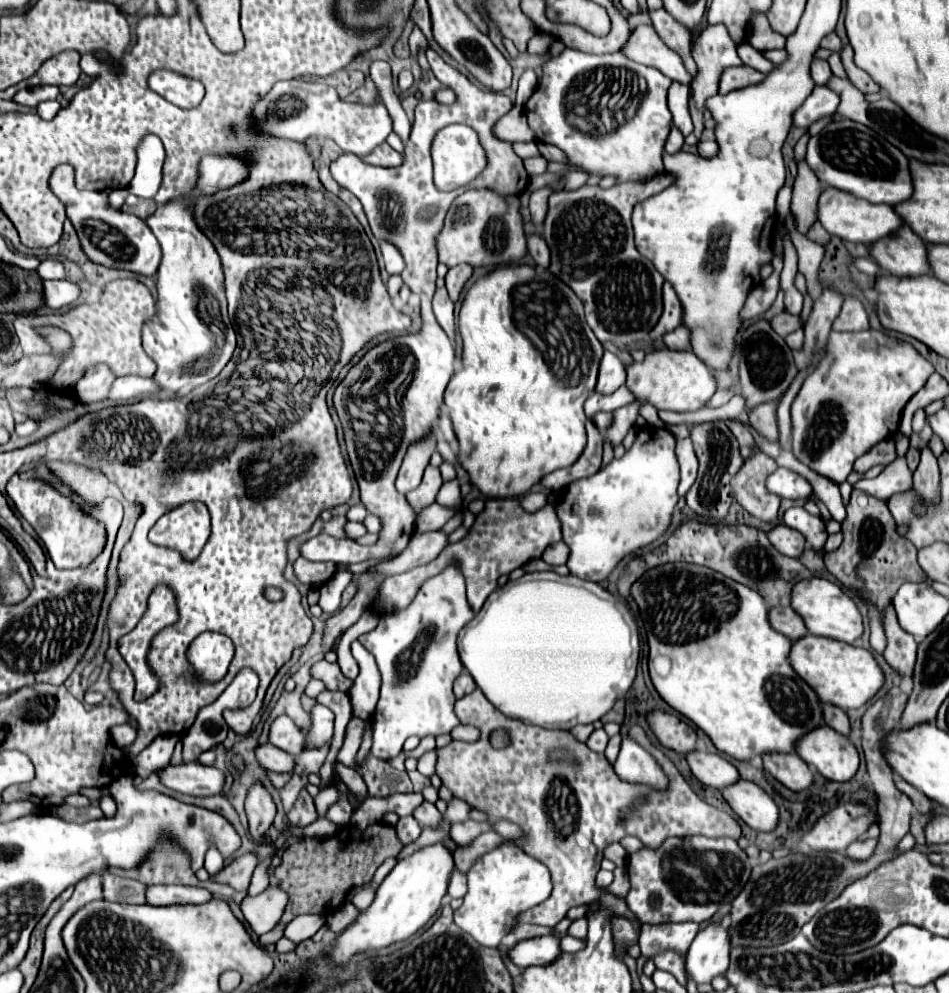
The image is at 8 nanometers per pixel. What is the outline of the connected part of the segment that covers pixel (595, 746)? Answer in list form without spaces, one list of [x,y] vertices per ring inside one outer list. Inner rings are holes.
[[[594,729],[592,735],[590,735],[588,741],[586,741],[586,745],[588,745],[592,751],[596,751],[596,753],[604,753],[606,743],[608,743],[608,735],[606,735],[604,729]]]

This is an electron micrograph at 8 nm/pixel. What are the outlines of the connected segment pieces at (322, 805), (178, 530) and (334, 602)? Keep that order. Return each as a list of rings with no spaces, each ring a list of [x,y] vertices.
[[[332,787],[332,789],[322,789],[322,791],[318,793],[318,797],[314,797],[318,817],[324,817],[326,809],[328,809],[332,803],[336,803],[336,799],[338,799],[338,791],[336,791],[334,787]]]
[[[190,501],[160,517],[150,529],[154,545],[174,549],[184,561],[194,561],[210,535],[210,515],[204,503]]]
[[[337,571],[336,575],[320,589],[320,599],[318,605],[322,607],[324,613],[334,613],[340,607],[340,595],[352,579],[352,574],[348,571]]]

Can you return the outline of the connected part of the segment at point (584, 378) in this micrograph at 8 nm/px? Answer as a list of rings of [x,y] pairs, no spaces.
[[[518,265],[518,267],[500,267],[496,271],[492,271],[490,275],[478,279],[468,295],[464,297],[462,309],[460,309],[460,317],[458,317],[458,329],[462,335],[462,343],[464,343],[464,353],[462,353],[462,369],[458,373],[454,373],[454,377],[450,379],[446,393],[444,393],[444,405],[450,413],[450,419],[454,423],[454,433],[458,437],[460,449],[458,449],[458,461],[462,465],[462,469],[468,473],[470,483],[484,493],[486,497],[494,497],[494,499],[504,499],[504,497],[518,497],[528,493],[534,485],[538,485],[542,481],[544,475],[556,471],[556,469],[564,469],[570,467],[572,463],[576,463],[576,459],[582,455],[584,447],[586,447],[586,415],[584,415],[584,401],[590,397],[590,393],[594,393],[596,387],[596,375],[598,375],[598,363],[602,359],[602,345],[598,345],[598,339],[594,337],[592,329],[588,327],[586,319],[584,319],[584,307],[582,301],[576,297],[576,293],[572,293],[572,289],[558,281],[556,277],[552,277],[552,273],[548,269],[534,269],[528,265]]]

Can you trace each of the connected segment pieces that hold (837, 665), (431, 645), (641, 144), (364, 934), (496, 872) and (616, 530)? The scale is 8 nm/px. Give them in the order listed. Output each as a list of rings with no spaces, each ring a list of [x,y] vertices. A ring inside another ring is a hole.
[[[806,635],[792,643],[788,661],[792,669],[816,691],[822,703],[832,703],[844,711],[862,707],[884,685],[884,675],[872,653],[836,639]]]
[[[450,563],[420,587],[406,609],[384,613],[374,631],[358,637],[374,655],[382,675],[380,701],[374,713],[374,743],[370,749],[374,757],[390,761],[402,751],[410,735],[442,735],[460,723],[454,713],[456,697],[452,693],[452,683],[462,671],[456,637],[472,617],[474,611],[466,601],[462,571],[456,563]]]
[[[566,47],[558,57],[552,57],[544,63],[538,93],[534,93],[526,103],[526,117],[538,141],[562,149],[568,161],[578,169],[586,171],[588,175],[612,175],[616,177],[616,183],[648,181],[650,177],[656,177],[664,171],[662,153],[672,127],[672,113],[666,105],[670,83],[672,81],[660,71],[648,65],[632,63],[630,59],[624,59],[624,55],[620,53],[590,55]],[[602,109],[606,109],[606,123],[610,123],[610,127],[606,127],[602,121]]]
[[[444,843],[426,845],[414,851],[410,857],[404,857],[402,861],[398,861],[396,867],[390,871],[390,875],[378,887],[370,909],[360,913],[358,921],[336,937],[332,959],[344,965],[354,953],[386,947],[390,943],[396,943],[414,935],[438,911],[442,897],[446,895],[452,871],[454,871],[452,851]]]
[[[504,843],[482,855],[468,871],[468,893],[460,909],[454,911],[456,925],[484,947],[498,947],[500,939],[516,925],[516,915],[542,903],[552,891],[550,871],[514,843]]]
[[[646,425],[638,431],[632,449],[626,451],[622,459],[614,459],[606,469],[598,471],[596,475],[568,485],[564,493],[564,505],[560,505],[556,511],[562,521],[562,535],[564,535],[562,541],[570,547],[570,559],[566,563],[570,575],[588,581],[602,581],[610,575],[610,571],[618,565],[618,561],[624,555],[652,543],[668,529],[672,511],[678,503],[676,489],[680,479],[674,447],[676,439],[668,429]]]

